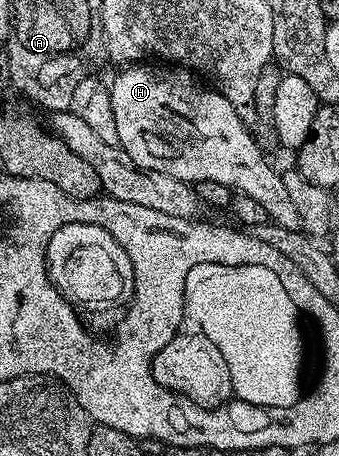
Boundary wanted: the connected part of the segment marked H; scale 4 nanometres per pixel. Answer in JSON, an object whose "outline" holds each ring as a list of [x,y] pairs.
{"outline":[[[125,65],[114,77],[109,87],[111,109],[115,112],[117,143],[131,157],[131,161],[144,171],[162,171],[167,177],[175,177],[190,185],[215,181],[232,188],[238,195],[246,195],[259,201],[268,218],[283,229],[298,230],[301,227],[299,213],[291,205],[291,196],[281,180],[282,172],[276,171],[264,159],[263,149],[253,139],[253,132],[235,113],[235,105],[227,101],[212,86],[200,87],[194,72],[176,65]]]}

